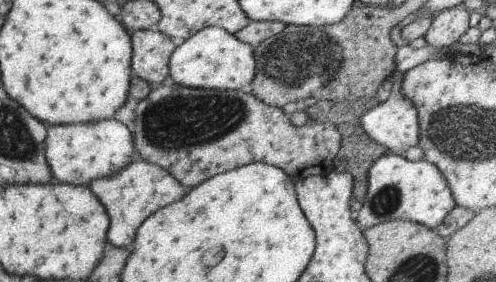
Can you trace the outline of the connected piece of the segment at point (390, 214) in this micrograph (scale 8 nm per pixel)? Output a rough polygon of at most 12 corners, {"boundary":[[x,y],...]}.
{"boundary":[[387,152],[369,166],[355,220],[435,230],[455,206],[423,158]]}

